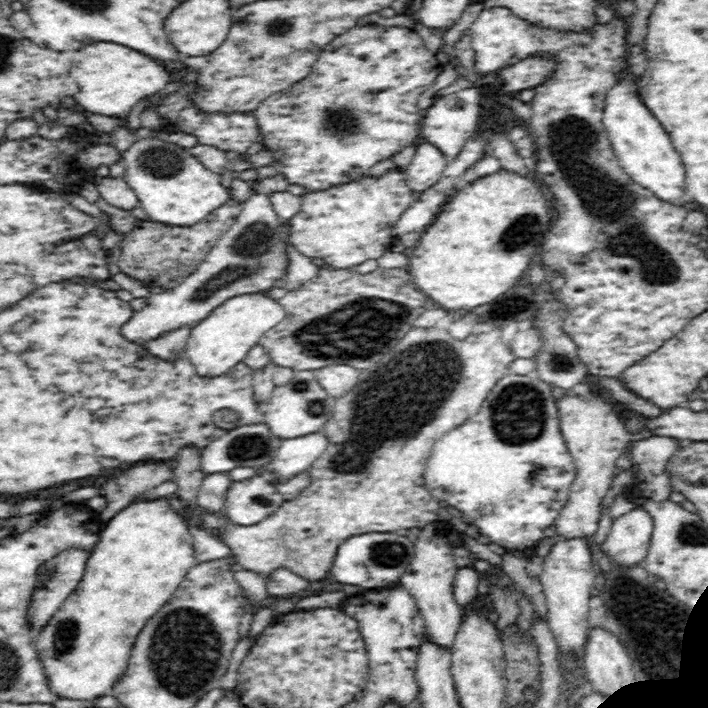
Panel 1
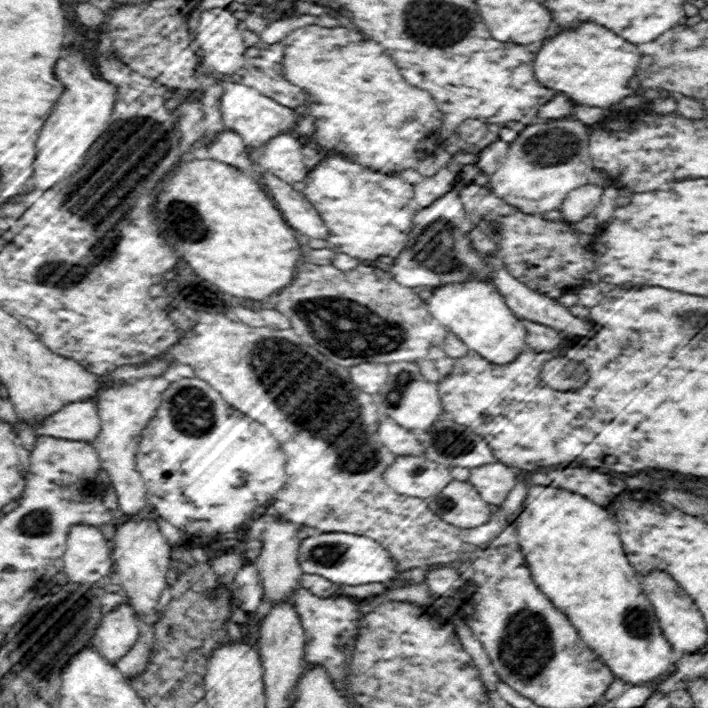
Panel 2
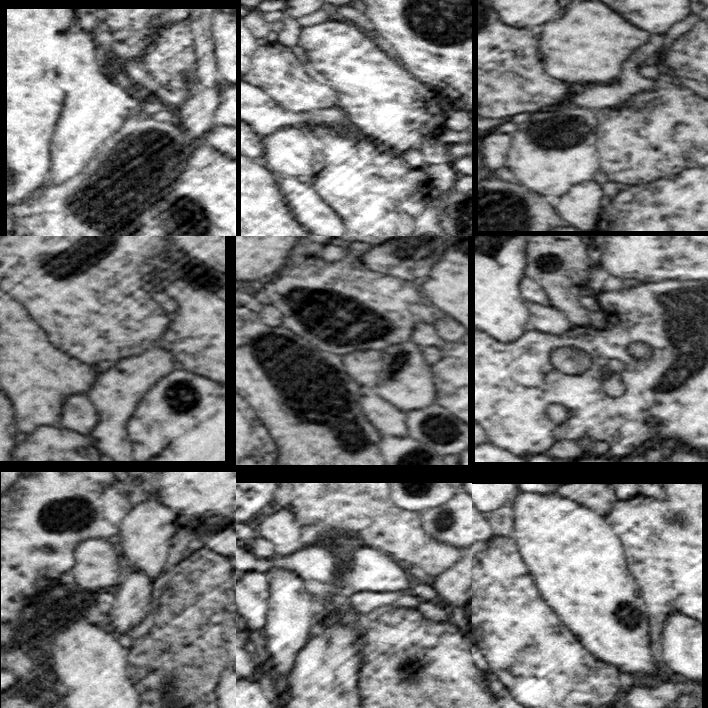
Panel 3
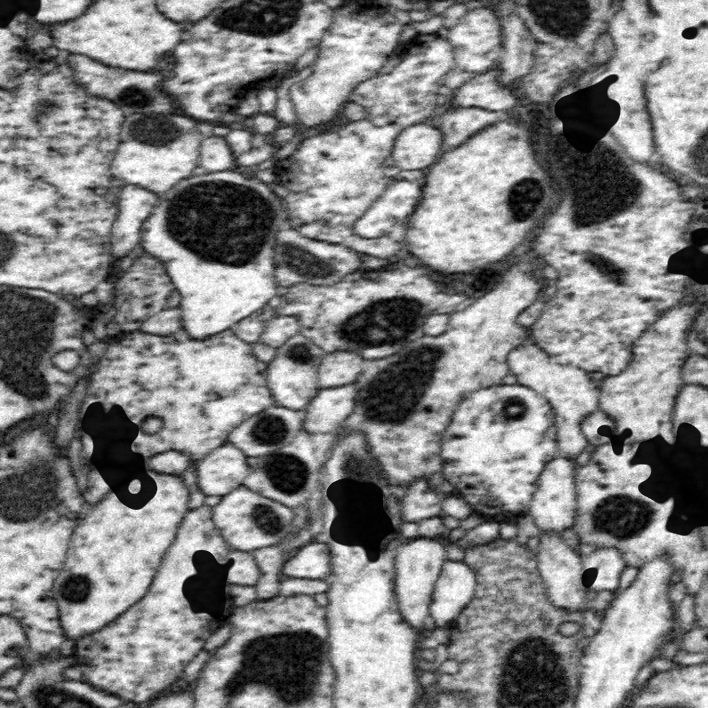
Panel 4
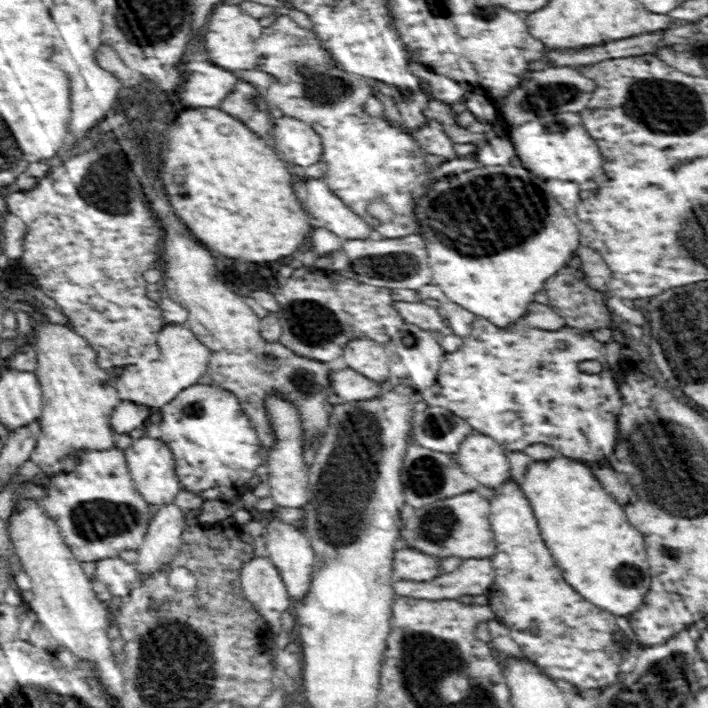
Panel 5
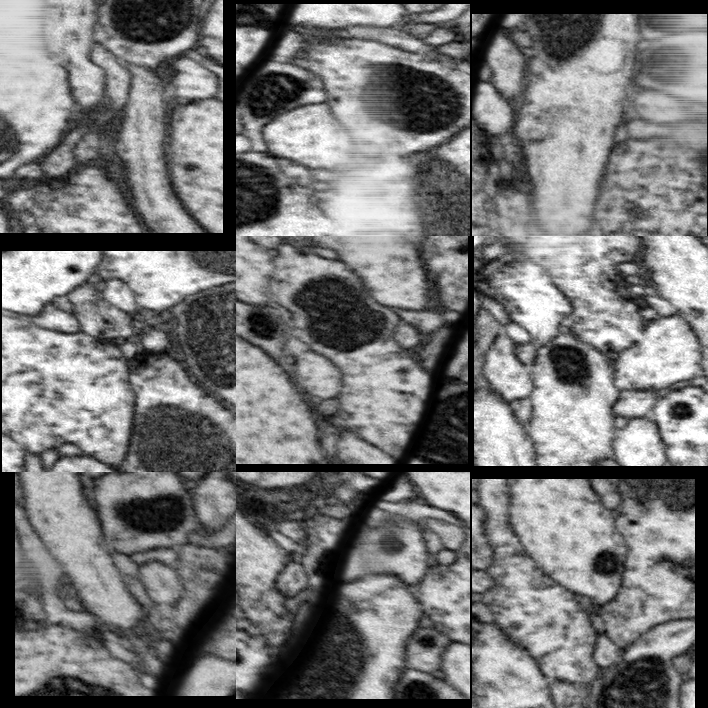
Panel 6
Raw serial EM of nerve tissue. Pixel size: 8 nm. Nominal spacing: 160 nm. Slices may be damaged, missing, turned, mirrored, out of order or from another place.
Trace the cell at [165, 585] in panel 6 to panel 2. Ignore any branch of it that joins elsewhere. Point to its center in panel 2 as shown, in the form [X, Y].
[88, 558]

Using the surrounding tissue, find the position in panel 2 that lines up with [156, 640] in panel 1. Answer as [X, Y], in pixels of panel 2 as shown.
[551, 640]

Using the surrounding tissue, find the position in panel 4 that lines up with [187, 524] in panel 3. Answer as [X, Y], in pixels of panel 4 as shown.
[521, 525]

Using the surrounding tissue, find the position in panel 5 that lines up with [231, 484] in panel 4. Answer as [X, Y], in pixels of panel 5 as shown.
[476, 484]

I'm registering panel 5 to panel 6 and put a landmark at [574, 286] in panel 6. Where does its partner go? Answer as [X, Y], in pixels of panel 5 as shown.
[88, 286]

